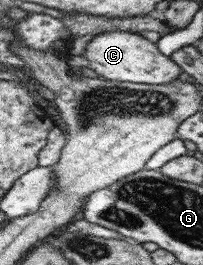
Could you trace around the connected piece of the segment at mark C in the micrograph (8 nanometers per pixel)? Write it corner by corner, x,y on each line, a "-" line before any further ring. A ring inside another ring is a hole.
123,31
105,32
95,36
86,46
85,55
82,58
69,56
65,62
71,67
91,69
100,78
119,83
161,85
183,78
181,68
170,56
161,55
156,48
156,43
149,42
137,34

